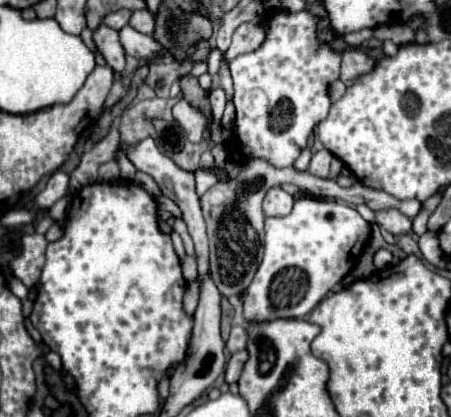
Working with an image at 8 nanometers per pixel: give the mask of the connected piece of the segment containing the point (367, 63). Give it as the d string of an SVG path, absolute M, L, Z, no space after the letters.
M345 50L343 52L343 64L341 64L341 80L343 82L353 82L369 72L373 72L375 68L375 60L371 56L367 56L361 50Z

